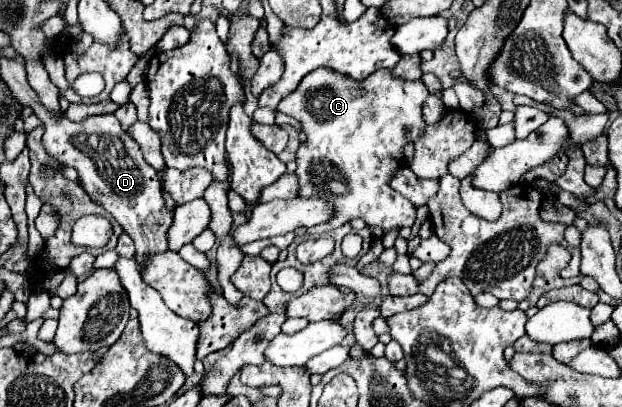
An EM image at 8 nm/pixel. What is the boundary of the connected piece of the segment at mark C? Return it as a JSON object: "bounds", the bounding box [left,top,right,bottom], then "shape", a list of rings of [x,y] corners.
{"bounds":[278,67,428,235],"shape":[[[320,67],[308,73],[300,81],[300,85],[280,101],[278,111],[298,119],[306,133],[306,141],[300,143],[296,155],[298,197],[302,199],[318,197],[334,207],[334,217],[322,225],[310,227],[308,229],[310,235],[320,235],[330,229],[336,229],[346,221],[352,221],[354,217],[364,219],[372,227],[380,227],[384,233],[390,231],[392,227],[406,227],[406,225],[412,227],[416,219],[416,207],[390,187],[390,179],[406,161],[404,147],[408,143],[418,141],[424,135],[426,121],[422,119],[422,103],[426,95],[428,89],[422,79],[408,81],[396,77],[392,69],[378,69],[366,79],[358,81],[358,79],[350,79],[344,73]]]}

